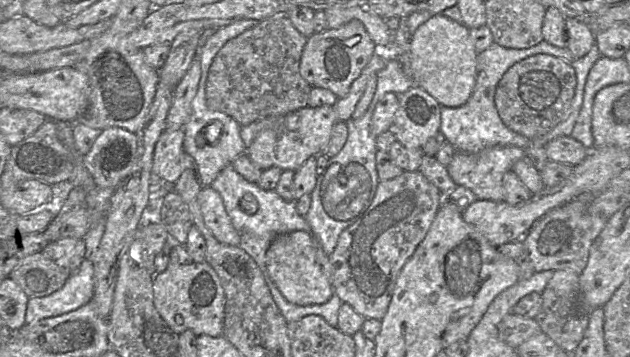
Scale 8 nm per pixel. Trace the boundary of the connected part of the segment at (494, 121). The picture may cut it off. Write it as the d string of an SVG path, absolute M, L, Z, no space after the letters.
M494 42L486 50L477 54L476 82L468 101L460 107L447 107L447 109L445 106L441 106L440 108L440 132L444 135L446 142L451 144L456 151L477 153L485 148L494 146L512 146L524 150L529 146L545 147L549 141L556 137L571 135L582 107L584 89L588 74L593 65L602 55L595 44L587 55L582 58L575 59L572 62L571 65L576 73L577 84L567 118L546 134L533 139L528 139L516 132L513 132L504 125L497 112L494 97L497 85L506 71L514 64L531 57L534 54L538 53L531 53L529 48L506 49Z

